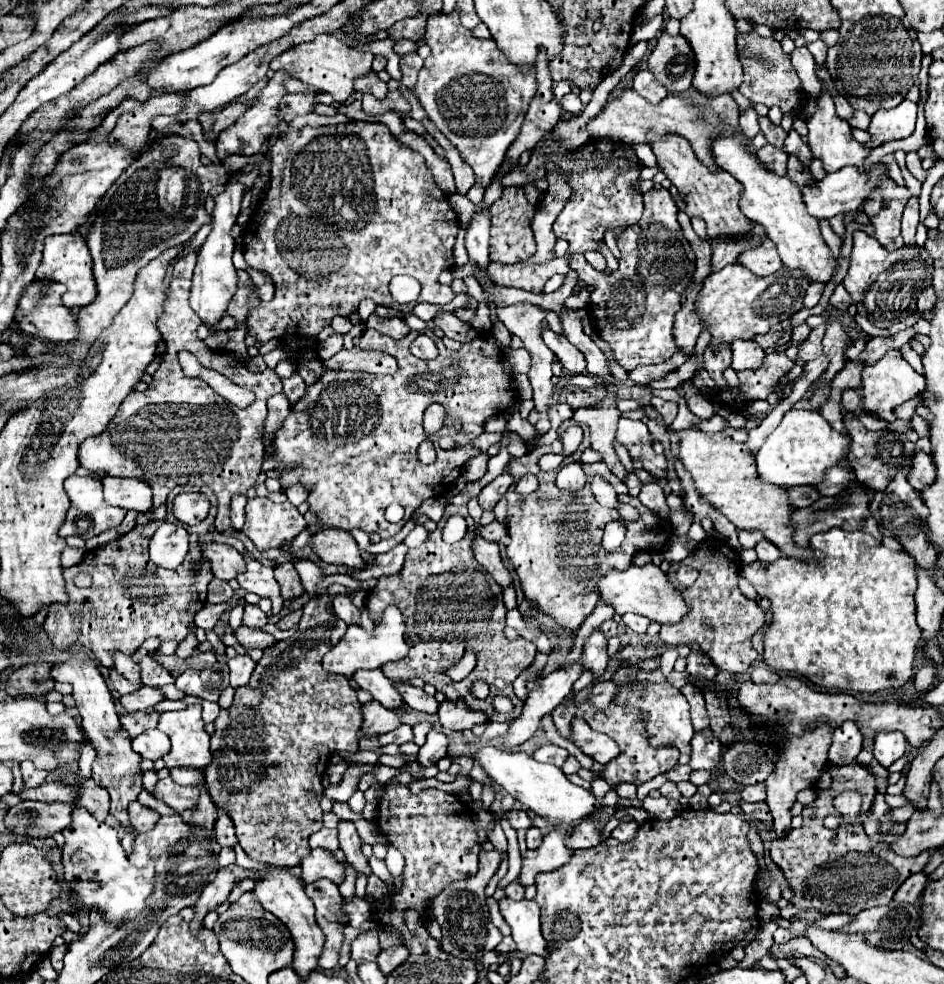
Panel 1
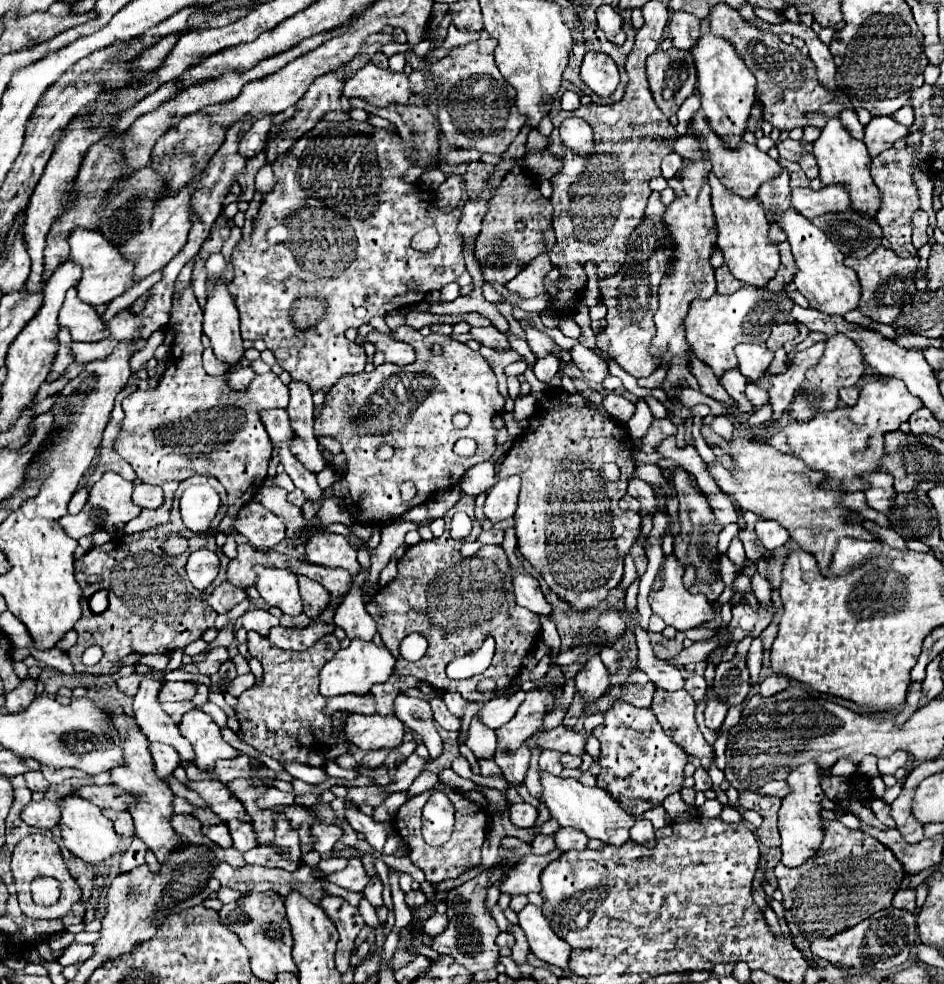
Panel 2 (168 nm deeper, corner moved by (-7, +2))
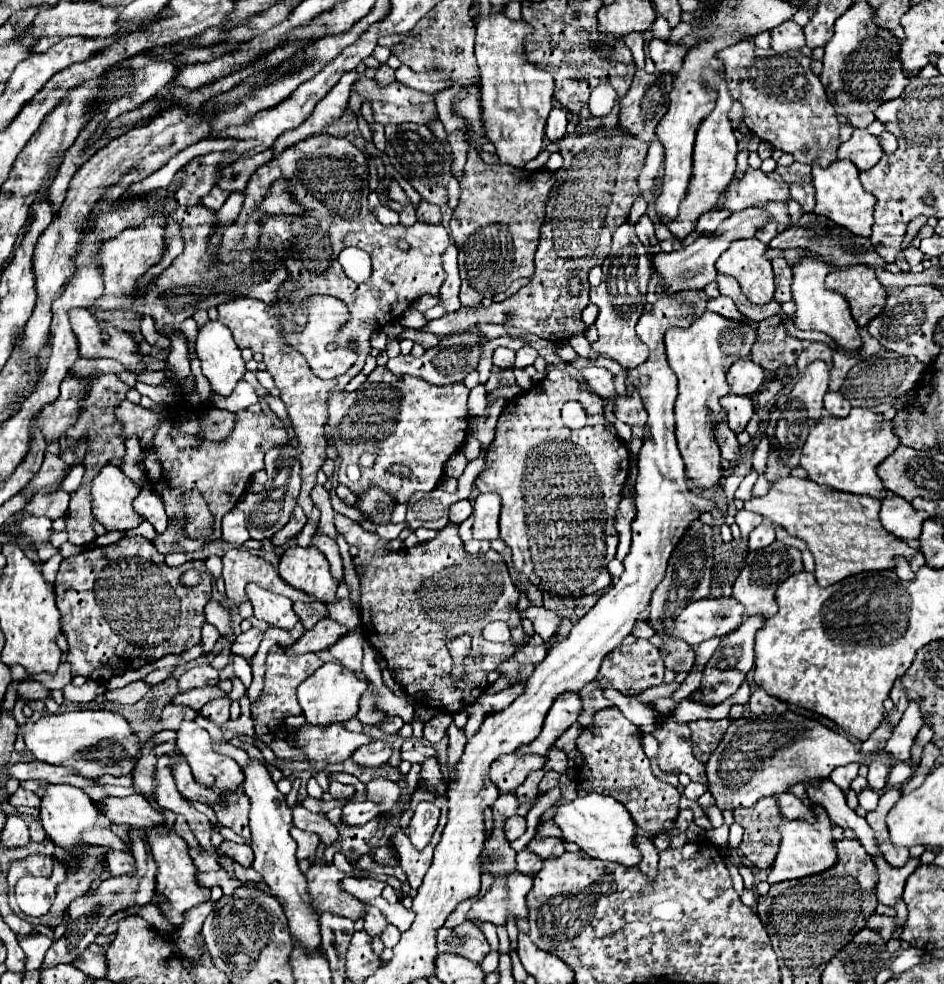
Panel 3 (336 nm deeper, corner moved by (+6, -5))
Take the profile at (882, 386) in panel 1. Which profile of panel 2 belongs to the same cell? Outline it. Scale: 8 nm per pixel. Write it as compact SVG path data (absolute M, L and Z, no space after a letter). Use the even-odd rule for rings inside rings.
M872 379L860 389L860 399L858 399L856 407L838 407L832 413L816 413L808 421L790 421L780 431L786 435L788 447L794 457L802 459L812 471L826 473L822 487L836 489L836 491L858 491L858 489L862 489L860 471L874 471L880 465L878 461L882 455L884 433L896 431L900 427L900 423L908 421L908 417L920 407L922 407L920 397L912 395L904 387L904 381L900 381L900 379Z

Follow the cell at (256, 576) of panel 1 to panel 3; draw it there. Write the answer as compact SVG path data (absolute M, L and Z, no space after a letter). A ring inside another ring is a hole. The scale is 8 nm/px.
M255 584L247 586L247 596L253 604L257 620L263 620L283 630L291 630L299 622L299 616L293 612L293 602L289 598L263 590Z

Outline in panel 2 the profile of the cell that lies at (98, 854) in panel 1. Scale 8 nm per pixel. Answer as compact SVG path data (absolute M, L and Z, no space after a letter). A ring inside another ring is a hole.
M70 795L68 799L62 799L60 807L62 807L62 819L60 819L58 825L60 825L60 829L62 829L64 845L66 845L78 859L82 859L84 863L98 865L98 863L104 863L104 861L108 861L108 859L114 857L116 847L122 843L122 837L114 831L112 821L102 815L100 807L92 805L90 801L84 801L84 799L80 799L80 797L74 797L74 795Z

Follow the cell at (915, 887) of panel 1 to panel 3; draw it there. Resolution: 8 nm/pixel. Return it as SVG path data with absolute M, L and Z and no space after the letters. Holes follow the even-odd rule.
M871 914L871 918L867 920L867 926L875 932L879 932L879 936L889 942L891 940L891 932L895 928L895 918L889 916L879 916L879 914Z

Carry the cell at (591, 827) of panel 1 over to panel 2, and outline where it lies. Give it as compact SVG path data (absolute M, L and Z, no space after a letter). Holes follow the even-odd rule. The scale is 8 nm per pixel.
M560 827L560 829L554 833L554 841L556 841L556 847L562 849L562 851L568 851L568 849L582 851L582 849L586 849L586 845L588 845L588 837L584 835L584 831L566 829L566 827Z

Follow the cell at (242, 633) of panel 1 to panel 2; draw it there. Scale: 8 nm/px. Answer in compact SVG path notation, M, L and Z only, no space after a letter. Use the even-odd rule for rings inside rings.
M312 623L304 629L296 627L272 627L268 633L268 641L280 649L294 649L294 651L304 651L308 645L316 643L324 633L332 633L334 625L328 623Z

